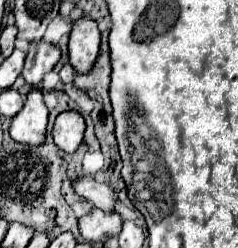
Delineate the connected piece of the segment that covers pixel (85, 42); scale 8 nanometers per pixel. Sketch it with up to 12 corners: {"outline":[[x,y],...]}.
{"outline":[[89,18],[73,22],[69,62],[79,74],[99,58],[101,32]]}

